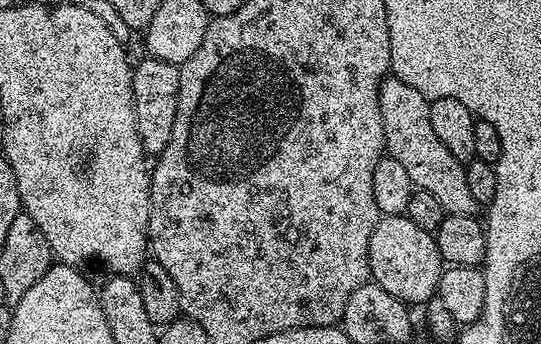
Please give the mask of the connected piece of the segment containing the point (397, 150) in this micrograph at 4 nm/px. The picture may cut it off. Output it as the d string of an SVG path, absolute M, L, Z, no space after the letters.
M390 75L383 80L379 89L379 108L382 114L385 152L389 155L389 158L401 162L401 166L405 168L413 186L417 190L431 193L437 198L445 214L477 216L479 214L480 204L470 191L470 185L467 184L465 164L460 163L450 153L446 145L443 145L442 141L435 135L434 129L431 128L429 105L430 101L418 89L406 85L405 82L397 79L397 77Z

